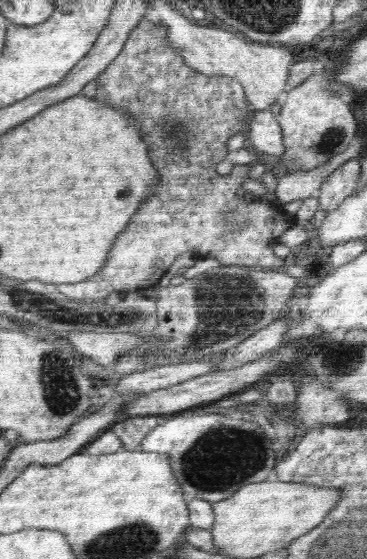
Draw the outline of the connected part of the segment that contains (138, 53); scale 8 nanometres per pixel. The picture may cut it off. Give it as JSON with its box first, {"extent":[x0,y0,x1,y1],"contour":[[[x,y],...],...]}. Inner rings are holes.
{"extent":[56,17,295,304],"contour":[[[142,17],[138,26],[128,35],[128,41],[118,56],[96,78],[98,86],[94,98],[104,105],[128,110],[140,122],[159,181],[152,196],[146,198],[130,218],[132,222],[128,222],[128,228],[114,240],[104,266],[82,282],[56,285],[56,290],[70,300],[89,304],[105,299],[110,292],[144,291],[154,287],[176,258],[189,250],[196,250],[198,258],[209,256],[226,266],[259,265],[276,270],[285,264],[285,260],[276,256],[268,244],[272,241],[273,244],[277,243],[277,238],[295,224],[295,216],[286,214],[282,203],[264,204],[261,199],[247,203],[244,200],[246,191],[242,188],[242,183],[248,178],[251,169],[248,164],[234,165],[230,174],[220,175],[216,172],[216,166],[229,152],[226,148],[227,140],[242,132],[254,117],[243,86],[236,79],[226,80],[225,76],[204,76],[178,56],[174,62],[174,54],[178,53],[168,43],[165,26]]]}

